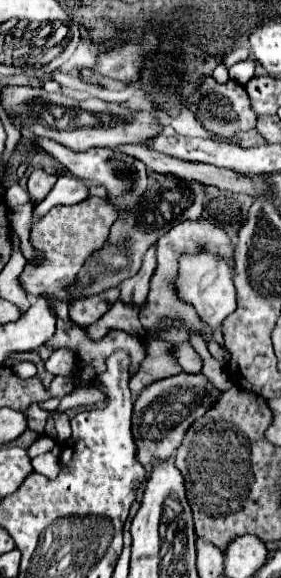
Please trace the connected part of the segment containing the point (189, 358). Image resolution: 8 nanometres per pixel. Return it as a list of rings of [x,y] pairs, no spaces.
[[[189,342],[177,345],[173,356],[185,372],[193,374],[201,372],[203,359]]]

